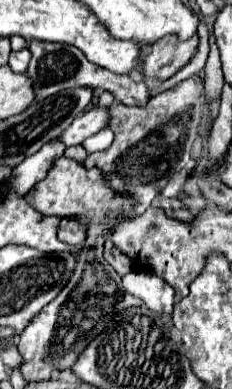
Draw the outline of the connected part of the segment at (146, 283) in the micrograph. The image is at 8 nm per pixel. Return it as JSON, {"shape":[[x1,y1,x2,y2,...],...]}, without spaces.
{"shape":[[129,272,123,276,123,286,137,298,145,302,145,306,159,316,169,316,175,304,175,292,173,288,161,280,159,276,153,276,153,272]]}

